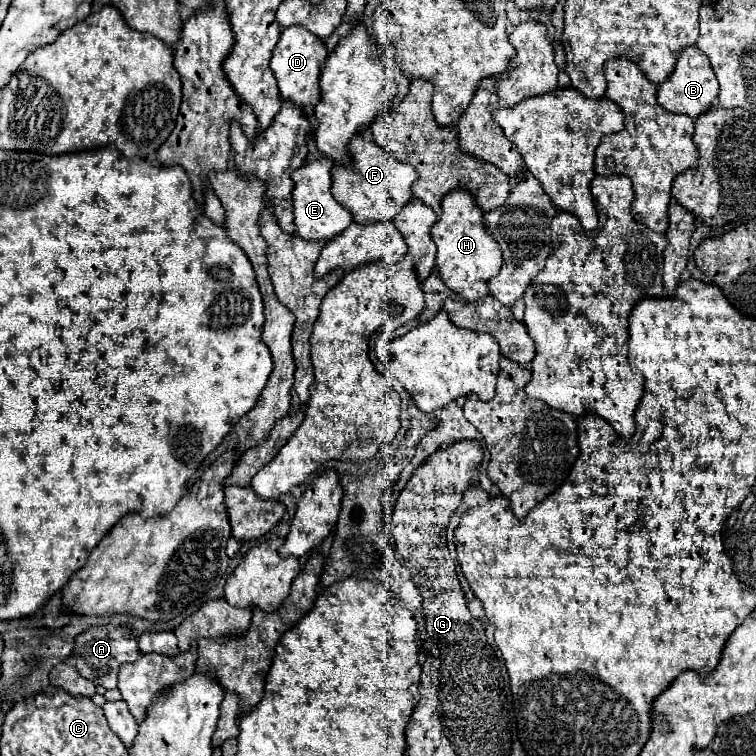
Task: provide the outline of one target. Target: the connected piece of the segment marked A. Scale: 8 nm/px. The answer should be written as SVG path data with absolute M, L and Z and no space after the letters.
M92 627L86 633L82 633L80 637L76 637L76 649L74 649L74 657L76 657L76 669L78 673L92 681L96 687L104 687L104 689L116 689L116 675L122 663L134 663L140 659L140 651L138 651L138 641L130 635L128 629L120 629L120 627Z

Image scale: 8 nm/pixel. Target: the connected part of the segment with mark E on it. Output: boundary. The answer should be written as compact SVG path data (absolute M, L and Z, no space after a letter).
M318 159L312 163L302 165L292 173L294 189L292 189L292 213L294 213L294 225L298 229L298 235L306 241L330 241L336 235L340 235L350 223L352 213L344 209L330 193L332 187L331 169L334 162L331 159Z

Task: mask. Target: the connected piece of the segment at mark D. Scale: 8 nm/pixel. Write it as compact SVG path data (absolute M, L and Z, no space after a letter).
M292 25L292 29L284 29L278 45L274 47L272 59L270 59L270 69L276 77L278 91L282 99L288 99L300 107L314 105L320 99L320 67L326 61L328 51L324 43L318 37L312 37L306 29L300 29Z

